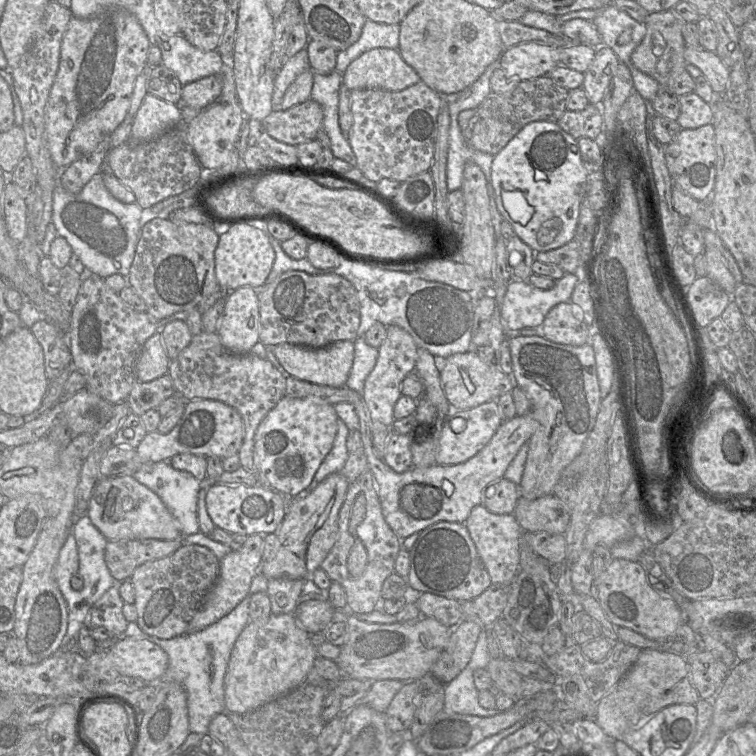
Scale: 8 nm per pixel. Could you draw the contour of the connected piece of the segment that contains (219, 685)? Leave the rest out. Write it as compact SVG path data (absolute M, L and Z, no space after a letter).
M258 572L251 583L249 594L226 616L207 628L172 639L160 639L143 632L136 622L129 622L124 637L146 639L160 646L169 657L165 674L156 683L175 682L187 693L190 733L208 734L212 719L226 712L225 675L236 640L250 621L251 597L257 592L267 592L269 579Z

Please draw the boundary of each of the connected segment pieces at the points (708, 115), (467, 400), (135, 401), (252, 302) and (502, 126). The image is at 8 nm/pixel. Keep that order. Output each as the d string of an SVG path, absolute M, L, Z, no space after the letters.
M695 92L680 96L679 104L680 114L676 121L682 129L694 129L712 124L713 112L710 104Z
M477 350L452 354L447 358L435 356L435 364L440 372L446 398L450 406L457 410L470 409L490 400L496 400L501 395L511 392L515 385L510 375L506 375L500 367L487 364Z
M167 373L150 382L137 380L125 401L130 413L141 416L150 409L157 409L164 400L175 395L176 392L174 383Z
M242 286L230 291L226 298L216 333L228 351L237 355L247 354L260 341L258 290Z
M549 76L520 81L509 92L491 92L477 107L459 114L458 123L463 138L469 147L496 155L528 123L557 122L566 111L568 93L568 89L555 83Z

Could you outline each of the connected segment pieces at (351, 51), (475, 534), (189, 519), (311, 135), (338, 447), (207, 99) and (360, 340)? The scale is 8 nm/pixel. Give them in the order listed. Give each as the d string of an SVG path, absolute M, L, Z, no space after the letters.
M366 19L357 42L349 48L339 51L335 70L339 73L364 52L373 48L391 48L399 50L400 24L386 24Z
M480 504L471 510L465 526L490 575L492 584L511 585L520 570L519 545L523 532L515 516L492 513L483 504Z
M160 461L152 464L144 464L139 471L133 474L133 477L160 497L179 524L179 528L183 534L184 544L192 543L205 546L210 549L219 560L232 550L229 545L217 542L209 535L200 532L197 507L198 495L203 483L197 480L190 472L173 468L169 461Z
M309 99L287 110L273 110L262 122L263 129L274 139L298 146L309 140L316 139L317 132L323 128L323 109L321 105Z
M338 418L338 430L332 449L320 465L311 484L303 491L303 495L313 491L316 486L330 474L342 471L349 455L346 446L349 432L344 422Z
M218 74L186 84L182 87L180 105L186 105L202 111L219 99L222 88L222 77Z
M364 336L356 337L353 344L354 359L345 386L362 394L365 380L376 364L378 349L368 345Z

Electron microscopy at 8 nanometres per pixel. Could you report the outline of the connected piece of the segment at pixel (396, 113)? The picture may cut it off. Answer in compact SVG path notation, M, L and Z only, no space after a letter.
M420 81L401 91L356 89L351 91L353 125L349 143L356 155L357 168L376 183L384 178L405 182L410 177L430 170L438 132L437 116L442 96Z

